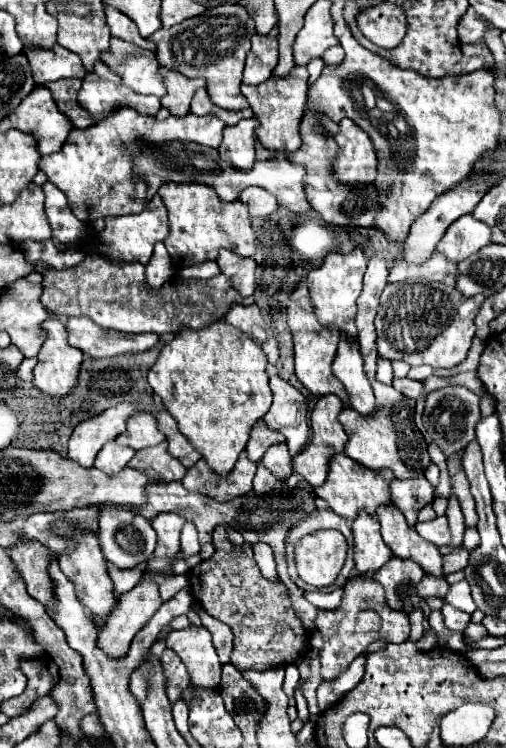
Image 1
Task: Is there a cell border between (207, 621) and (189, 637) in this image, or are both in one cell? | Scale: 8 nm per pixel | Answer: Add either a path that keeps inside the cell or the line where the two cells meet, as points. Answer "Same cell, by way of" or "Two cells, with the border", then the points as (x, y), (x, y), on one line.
Two cells, with the border (202, 626), (204, 626), (204, 628), (207, 628), (210, 631), (214, 648), (216, 649), (220, 662), (223, 665)

